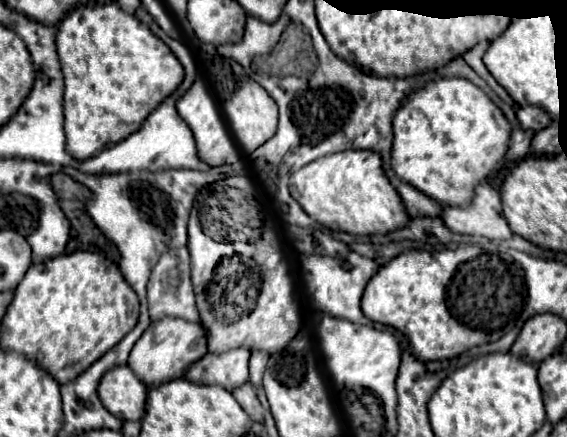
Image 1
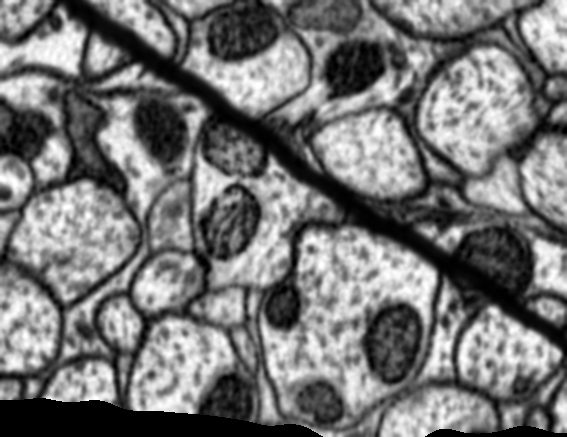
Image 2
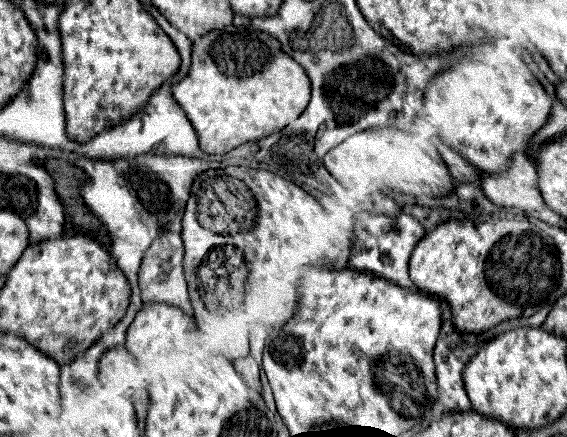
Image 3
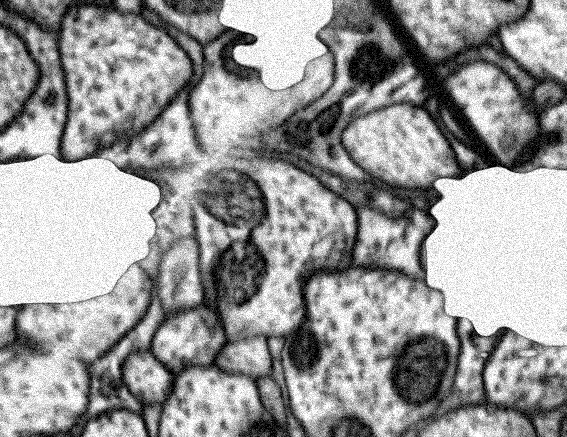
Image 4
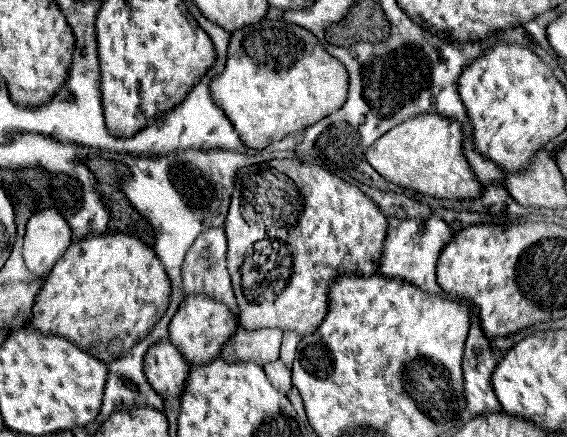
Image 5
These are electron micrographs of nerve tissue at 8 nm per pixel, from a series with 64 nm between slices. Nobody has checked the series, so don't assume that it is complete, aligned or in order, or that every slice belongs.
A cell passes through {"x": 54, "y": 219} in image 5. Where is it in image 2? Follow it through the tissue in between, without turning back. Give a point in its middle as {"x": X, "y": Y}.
{"x": 12, "y": 184}

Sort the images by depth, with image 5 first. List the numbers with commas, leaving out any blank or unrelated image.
5, 3, 1, 2, 4

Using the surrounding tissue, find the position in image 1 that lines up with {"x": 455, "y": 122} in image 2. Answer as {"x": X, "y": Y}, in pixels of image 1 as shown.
{"x": 431, "y": 162}

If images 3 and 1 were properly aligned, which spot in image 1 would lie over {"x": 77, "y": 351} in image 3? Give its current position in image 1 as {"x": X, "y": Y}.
{"x": 79, "y": 368}

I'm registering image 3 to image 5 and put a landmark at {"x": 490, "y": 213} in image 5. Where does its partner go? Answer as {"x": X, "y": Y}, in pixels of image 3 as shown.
{"x": 464, "y": 207}

